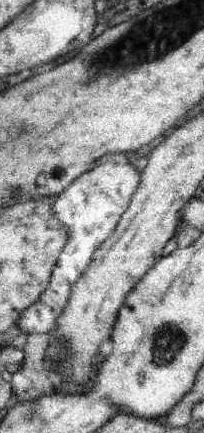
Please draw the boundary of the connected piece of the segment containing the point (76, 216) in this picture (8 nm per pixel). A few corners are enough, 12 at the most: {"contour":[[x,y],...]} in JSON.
{"contour":[[105,163],[59,194],[70,242],[51,287],[20,319],[54,331],[99,247],[139,191],[132,163]]}

